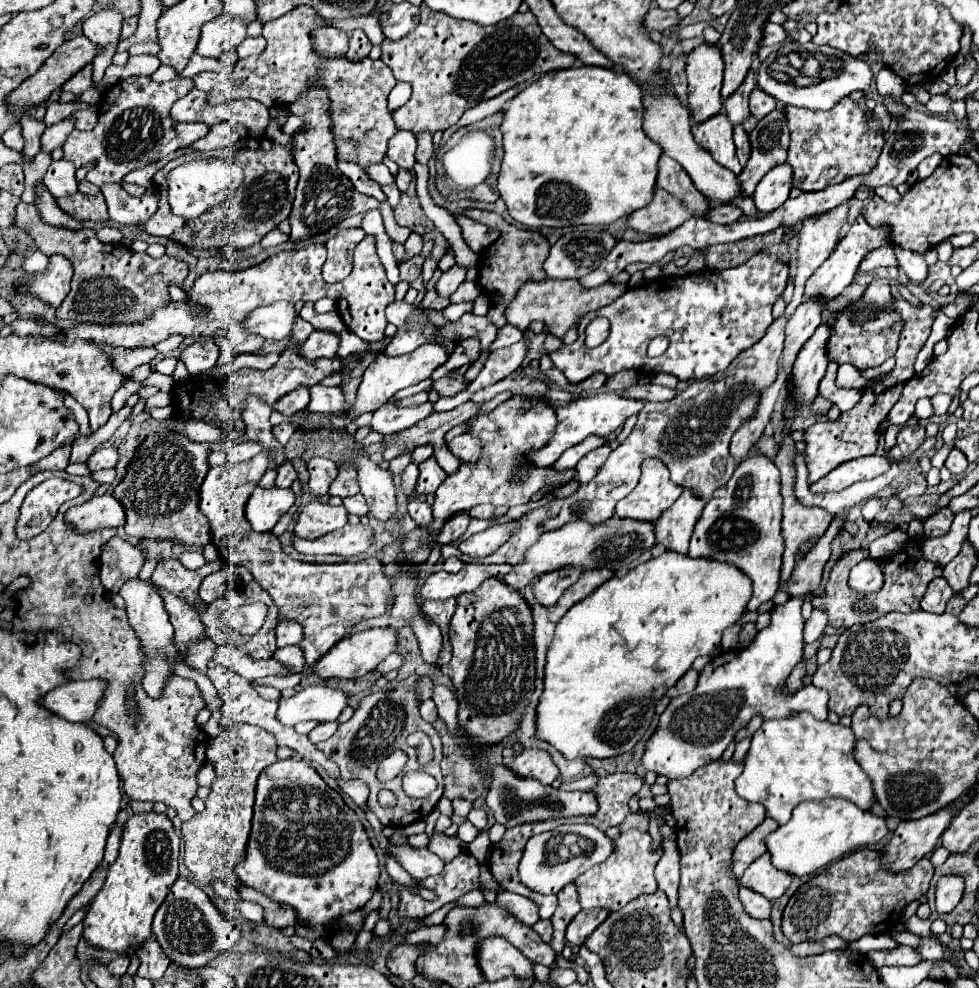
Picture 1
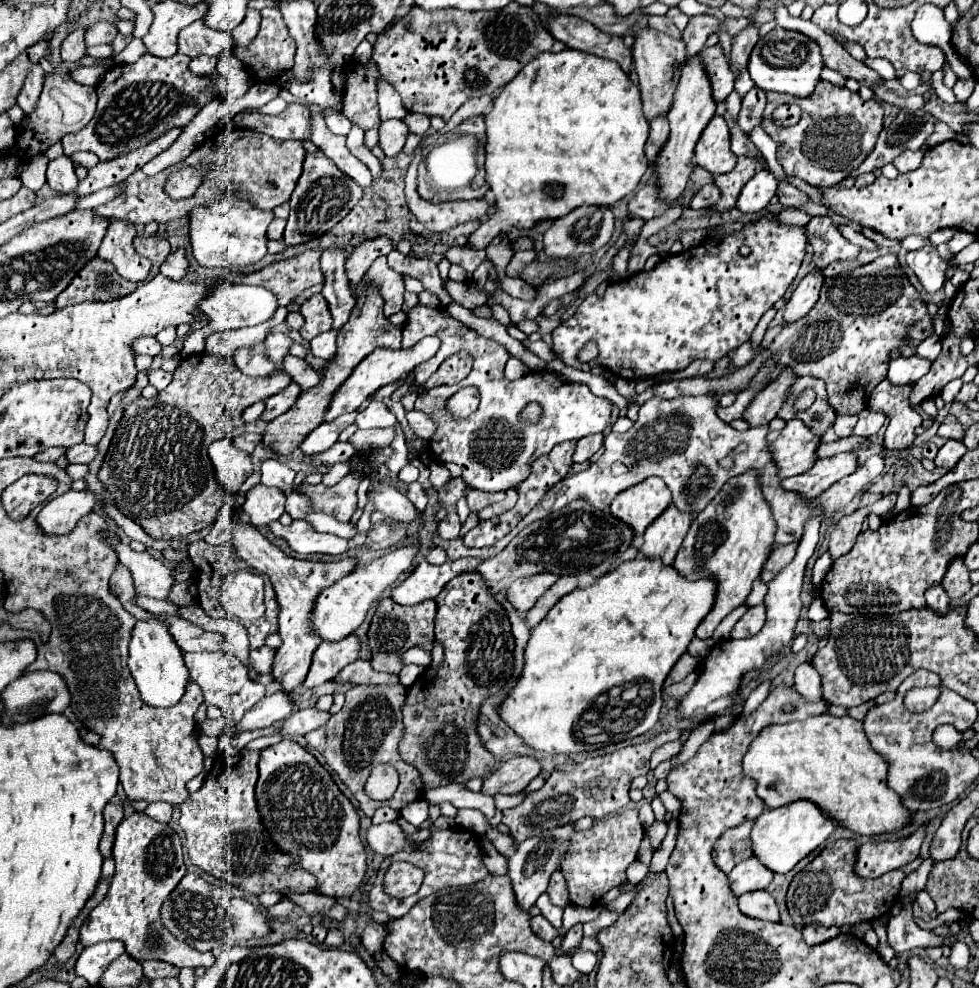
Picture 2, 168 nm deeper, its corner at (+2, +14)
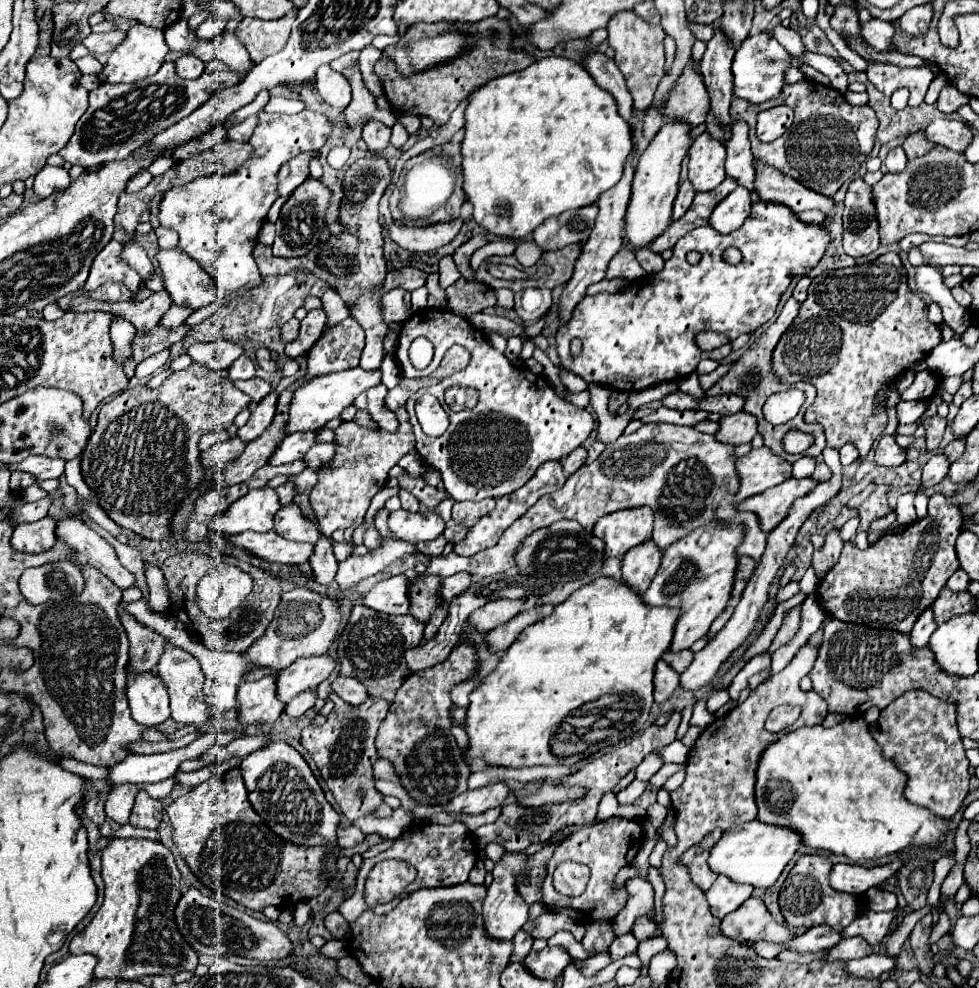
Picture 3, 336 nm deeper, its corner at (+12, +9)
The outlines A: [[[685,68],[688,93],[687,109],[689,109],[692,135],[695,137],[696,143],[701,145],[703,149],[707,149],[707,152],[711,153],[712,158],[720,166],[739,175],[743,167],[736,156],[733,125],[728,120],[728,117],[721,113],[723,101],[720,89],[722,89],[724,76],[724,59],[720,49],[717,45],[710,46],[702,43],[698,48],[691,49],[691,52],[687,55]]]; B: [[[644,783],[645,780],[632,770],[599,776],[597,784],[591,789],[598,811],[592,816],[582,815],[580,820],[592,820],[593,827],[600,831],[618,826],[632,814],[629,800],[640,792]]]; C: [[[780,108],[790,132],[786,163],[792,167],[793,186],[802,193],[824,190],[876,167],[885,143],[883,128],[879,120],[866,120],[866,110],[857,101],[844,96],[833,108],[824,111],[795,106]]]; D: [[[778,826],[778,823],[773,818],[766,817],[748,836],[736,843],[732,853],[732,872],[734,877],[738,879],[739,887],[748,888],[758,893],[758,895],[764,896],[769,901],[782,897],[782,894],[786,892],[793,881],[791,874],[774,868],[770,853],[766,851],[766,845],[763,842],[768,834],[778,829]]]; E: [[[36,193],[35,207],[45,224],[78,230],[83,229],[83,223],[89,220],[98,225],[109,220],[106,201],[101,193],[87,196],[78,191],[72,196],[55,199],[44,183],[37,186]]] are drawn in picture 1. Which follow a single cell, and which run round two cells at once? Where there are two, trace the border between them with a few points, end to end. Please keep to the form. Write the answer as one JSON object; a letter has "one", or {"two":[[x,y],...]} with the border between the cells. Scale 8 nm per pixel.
{"A":{"two":[[720,113],[700,123],[694,122],[692,124]]},"B":"one","C":"one","D":{"two":[[766,852],[762,853],[743,872],[739,879]]},"E":{"two":[[56,199],[55,202],[60,208],[82,223]]}}

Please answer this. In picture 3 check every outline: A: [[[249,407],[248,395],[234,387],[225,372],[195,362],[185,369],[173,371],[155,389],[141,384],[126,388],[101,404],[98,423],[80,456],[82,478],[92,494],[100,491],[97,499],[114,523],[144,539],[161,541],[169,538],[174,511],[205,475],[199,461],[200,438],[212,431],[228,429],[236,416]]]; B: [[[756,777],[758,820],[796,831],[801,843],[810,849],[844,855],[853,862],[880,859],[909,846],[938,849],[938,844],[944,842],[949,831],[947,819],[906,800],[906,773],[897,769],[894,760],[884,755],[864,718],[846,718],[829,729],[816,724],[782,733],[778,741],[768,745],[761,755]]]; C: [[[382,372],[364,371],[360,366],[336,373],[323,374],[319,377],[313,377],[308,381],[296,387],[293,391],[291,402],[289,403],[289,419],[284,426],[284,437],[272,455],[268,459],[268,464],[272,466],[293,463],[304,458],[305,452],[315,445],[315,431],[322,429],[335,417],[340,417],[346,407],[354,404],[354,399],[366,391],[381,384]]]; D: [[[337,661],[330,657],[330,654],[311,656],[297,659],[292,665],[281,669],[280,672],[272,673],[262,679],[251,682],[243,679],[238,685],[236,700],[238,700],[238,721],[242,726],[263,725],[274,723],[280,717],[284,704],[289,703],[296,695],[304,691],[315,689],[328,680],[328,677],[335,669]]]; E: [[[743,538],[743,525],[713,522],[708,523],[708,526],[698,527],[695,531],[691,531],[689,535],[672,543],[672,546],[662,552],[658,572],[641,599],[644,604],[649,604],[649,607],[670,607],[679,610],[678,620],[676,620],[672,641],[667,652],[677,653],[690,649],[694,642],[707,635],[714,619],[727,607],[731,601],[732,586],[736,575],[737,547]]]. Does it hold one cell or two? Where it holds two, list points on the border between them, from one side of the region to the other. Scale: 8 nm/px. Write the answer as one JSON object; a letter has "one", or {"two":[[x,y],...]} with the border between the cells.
{"A":"one","B":"one","C":{"two":[[314,432],[311,430],[298,431],[287,435]]},"D":{"two":[[276,673],[275,695],[284,703]]},"E":"one"}

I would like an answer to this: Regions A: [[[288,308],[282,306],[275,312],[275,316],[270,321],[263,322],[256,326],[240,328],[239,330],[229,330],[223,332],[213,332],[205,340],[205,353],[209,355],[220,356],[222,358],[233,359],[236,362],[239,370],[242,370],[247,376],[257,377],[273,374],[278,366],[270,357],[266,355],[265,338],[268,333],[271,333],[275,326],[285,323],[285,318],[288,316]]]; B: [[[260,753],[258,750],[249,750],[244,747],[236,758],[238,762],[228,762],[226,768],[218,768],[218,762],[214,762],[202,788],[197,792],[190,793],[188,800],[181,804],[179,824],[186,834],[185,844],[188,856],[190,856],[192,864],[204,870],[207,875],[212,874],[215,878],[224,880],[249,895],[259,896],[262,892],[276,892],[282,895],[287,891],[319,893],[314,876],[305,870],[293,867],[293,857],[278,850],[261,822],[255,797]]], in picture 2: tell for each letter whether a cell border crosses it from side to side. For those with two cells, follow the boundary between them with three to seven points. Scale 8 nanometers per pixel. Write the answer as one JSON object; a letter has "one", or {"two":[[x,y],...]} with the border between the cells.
{"A":{"two":[[264,340],[257,341],[250,346],[238,347],[233,353],[233,358]]},"B":"one"}

